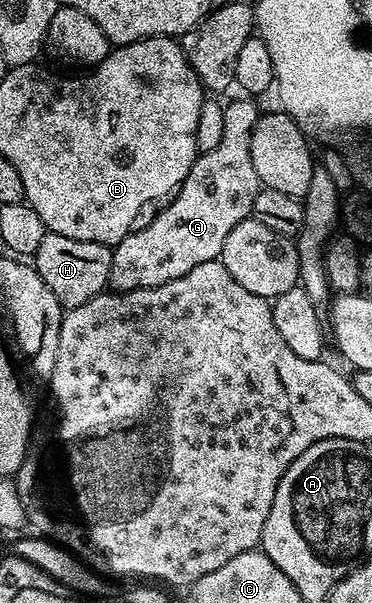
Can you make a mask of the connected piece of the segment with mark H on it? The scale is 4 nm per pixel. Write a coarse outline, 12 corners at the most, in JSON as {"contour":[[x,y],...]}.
{"contour":[[46,232],[31,262],[65,310],[109,286],[112,249]]}

